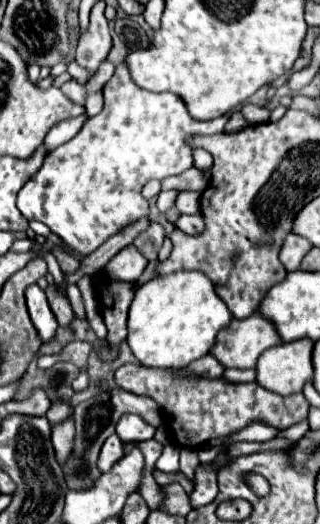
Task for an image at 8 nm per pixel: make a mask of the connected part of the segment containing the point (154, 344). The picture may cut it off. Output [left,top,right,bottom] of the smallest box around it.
[127,272,233,368]

